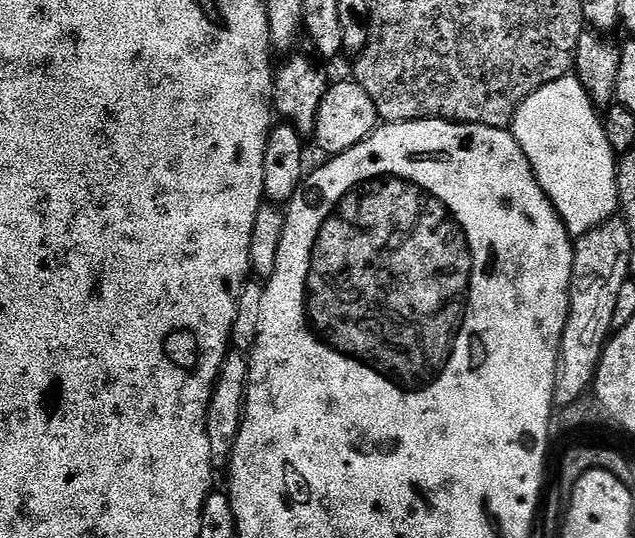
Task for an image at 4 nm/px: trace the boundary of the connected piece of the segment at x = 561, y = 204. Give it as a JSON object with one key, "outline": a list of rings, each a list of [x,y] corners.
{"outline":[[[567,76],[532,92],[528,100],[520,104],[514,113],[512,133],[524,156],[530,161],[530,169],[534,181],[546,193],[550,205],[554,207],[555,214],[566,225],[567,235],[581,236],[590,230],[595,230],[603,222],[615,217],[619,209],[618,201],[618,162],[613,150],[610,149],[606,139],[606,127],[603,119],[593,114],[595,111],[581,110],[578,105],[587,101],[586,89],[577,77]]]}

